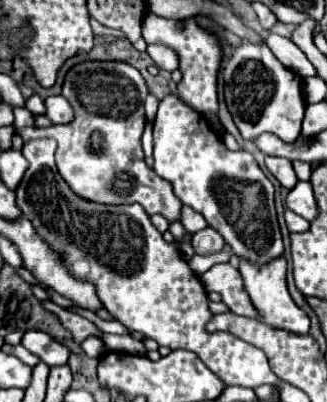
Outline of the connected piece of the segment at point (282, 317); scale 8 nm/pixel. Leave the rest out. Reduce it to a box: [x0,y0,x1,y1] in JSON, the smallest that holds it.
[239,256,309,334]

